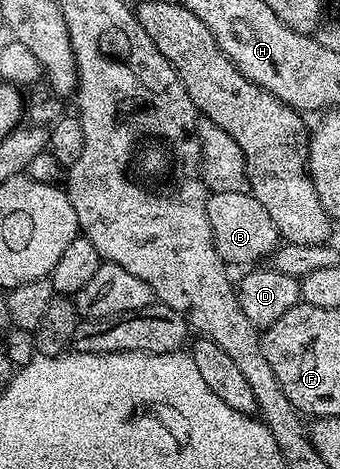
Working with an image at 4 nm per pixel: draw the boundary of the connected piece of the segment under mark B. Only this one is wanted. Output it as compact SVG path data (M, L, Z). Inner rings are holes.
M245 190L243 192L214 192L208 198L208 217L210 218L210 226L212 227L212 236L216 240L216 249L220 257L224 259L225 265L232 264L248 264L244 266L252 266L263 258L271 257L281 243L280 231L274 226L274 222L270 222L270 214L266 214L262 202L254 199L251 192Z

